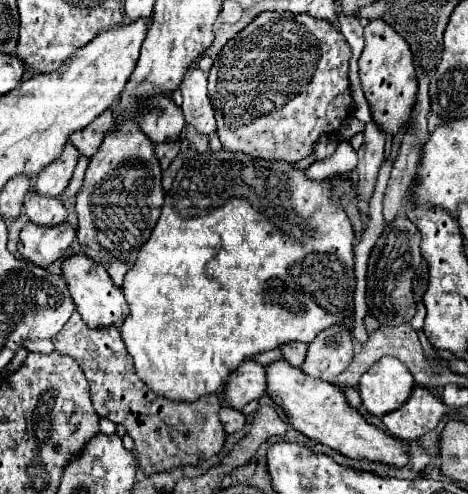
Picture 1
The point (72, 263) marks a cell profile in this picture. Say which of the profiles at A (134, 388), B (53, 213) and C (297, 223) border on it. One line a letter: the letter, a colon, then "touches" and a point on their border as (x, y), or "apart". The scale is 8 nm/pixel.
A: touches (91, 326)
B: apart
C: touches (127, 305)

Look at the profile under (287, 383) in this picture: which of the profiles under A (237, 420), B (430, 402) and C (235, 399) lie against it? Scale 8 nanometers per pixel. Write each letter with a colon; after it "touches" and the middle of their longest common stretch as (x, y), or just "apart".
A: apart
B: touches (395, 436)
C: touches (266, 380)

